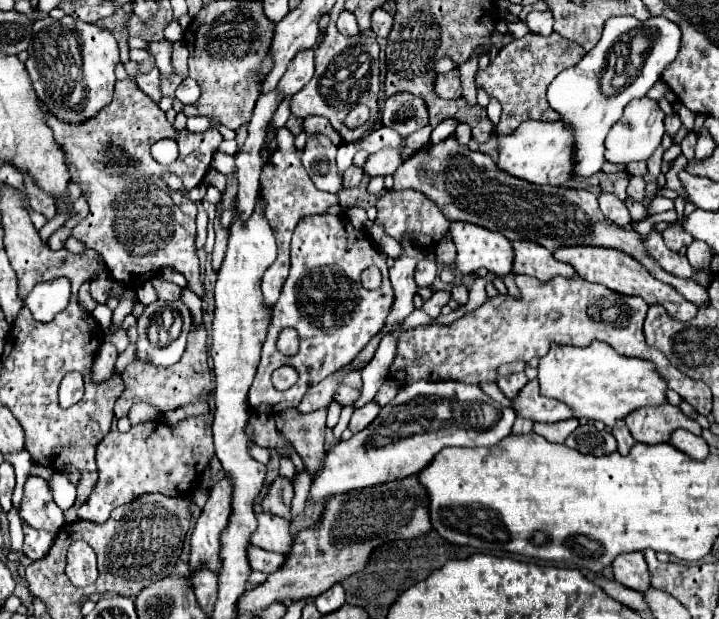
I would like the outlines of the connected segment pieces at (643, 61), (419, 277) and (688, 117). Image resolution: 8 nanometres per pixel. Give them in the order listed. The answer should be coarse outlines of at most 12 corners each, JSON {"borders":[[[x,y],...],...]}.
{"borders":[[[609,18],[597,46],[549,84],[573,130],[573,176],[679,54],[679,26]],[[421,260],[415,269],[417,288],[429,288],[437,276],[435,260]],[[675,102],[687,132],[695,130],[695,114],[681,102]]]}

